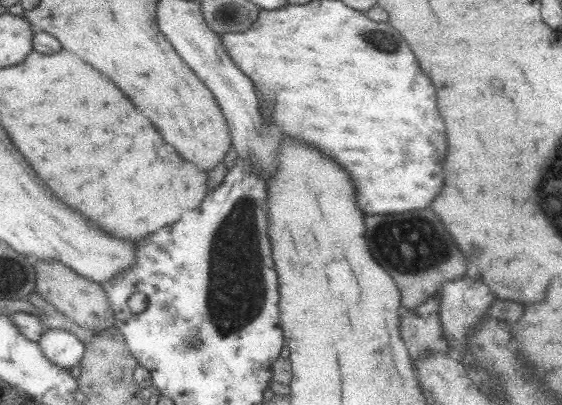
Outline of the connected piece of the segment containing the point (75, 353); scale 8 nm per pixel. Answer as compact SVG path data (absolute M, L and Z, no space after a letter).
M56 328L46 329L37 343L48 362L66 369L79 364L85 349L74 333Z

